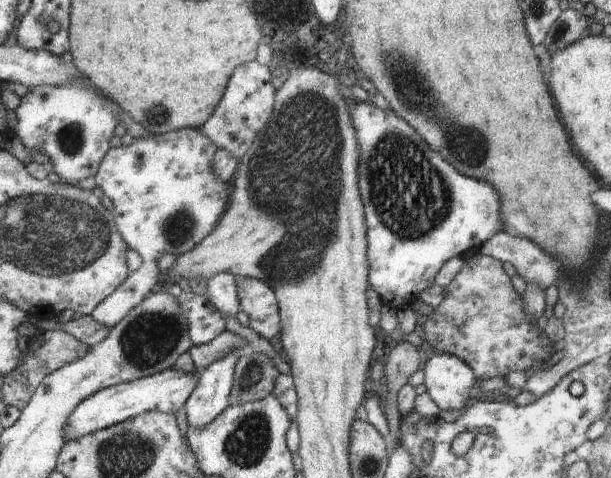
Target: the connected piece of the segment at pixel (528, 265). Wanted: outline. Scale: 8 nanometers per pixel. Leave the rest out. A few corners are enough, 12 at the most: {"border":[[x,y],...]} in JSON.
{"border":[[500,232],[477,254],[512,264],[527,285],[544,290],[558,260],[528,238]]}

